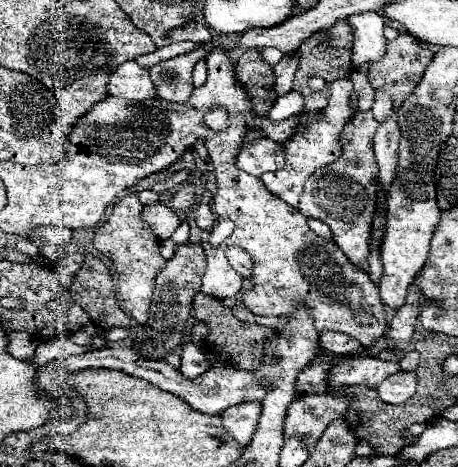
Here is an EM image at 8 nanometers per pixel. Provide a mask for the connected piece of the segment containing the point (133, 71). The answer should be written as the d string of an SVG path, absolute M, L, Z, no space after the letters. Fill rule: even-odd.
M135 61L123 63L115 73L111 74L109 95L121 95L133 103L141 103L145 99L157 97L147 69L139 67Z

